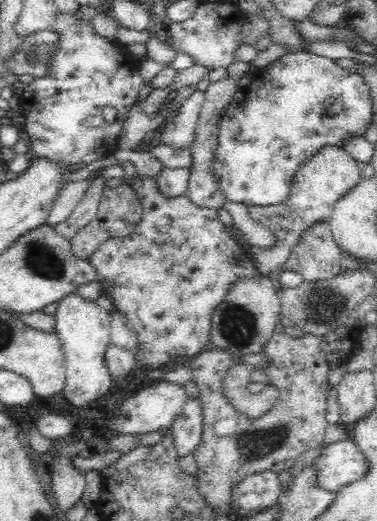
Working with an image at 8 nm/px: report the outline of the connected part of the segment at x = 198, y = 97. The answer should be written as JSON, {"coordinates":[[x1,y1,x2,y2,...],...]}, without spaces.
{"coordinates":[[194,91,181,105,166,117,158,130,160,143,172,148,190,148,195,140,199,111,205,100,204,91]]}

